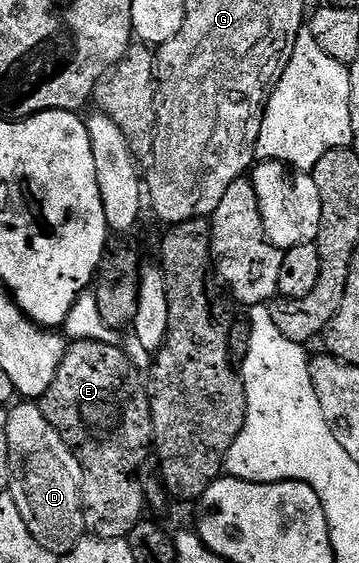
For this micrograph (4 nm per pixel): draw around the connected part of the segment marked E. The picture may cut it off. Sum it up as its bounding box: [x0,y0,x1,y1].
[39,340,154,540]

